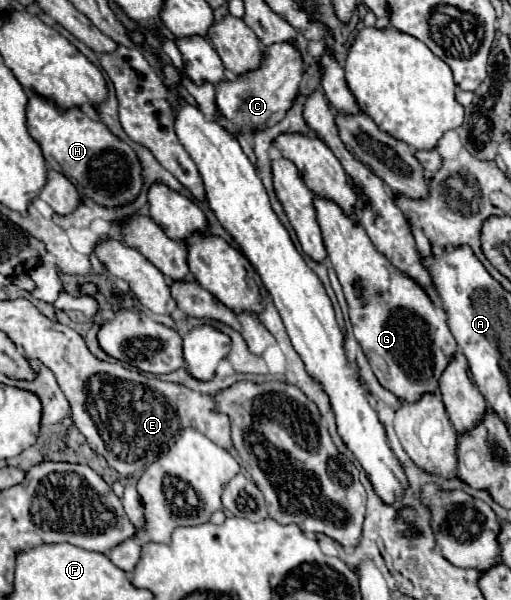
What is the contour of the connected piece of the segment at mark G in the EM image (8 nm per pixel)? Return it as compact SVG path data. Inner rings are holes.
M314 198L314 206L318 212L318 224L322 228L328 258L344 288L354 336L362 346L378 382L386 390L396 394L400 402L418 402L422 394L436 392L440 376L444 374L446 366L452 362L458 350L458 344L446 326L446 312L430 300L430 296L426 294L426 290L422 290L422 286L418 286L418 282L414 282L408 274L402 274L402 270L392 266L390 260L372 246L364 228L346 218L340 206L324 198Z

